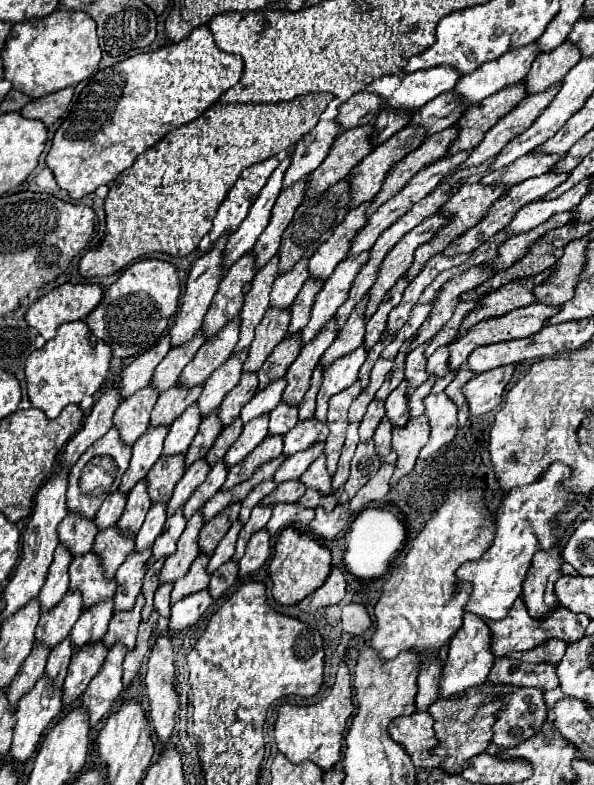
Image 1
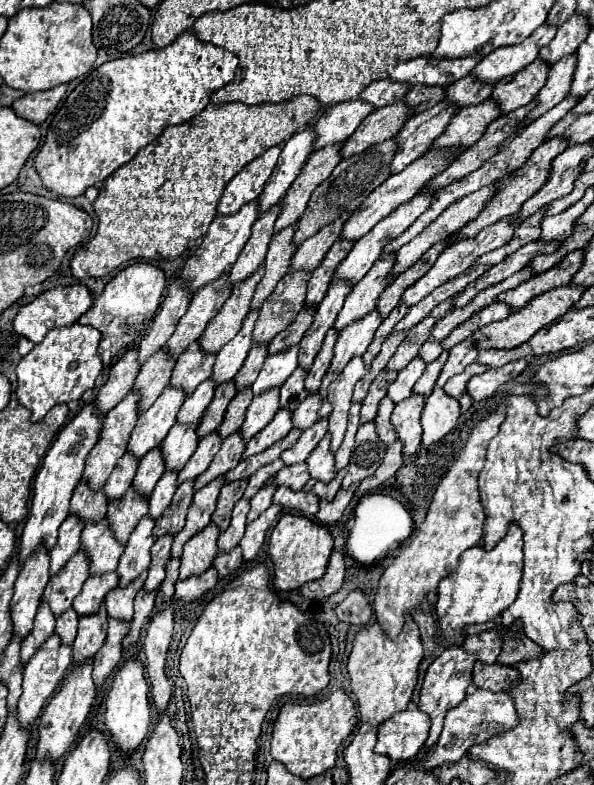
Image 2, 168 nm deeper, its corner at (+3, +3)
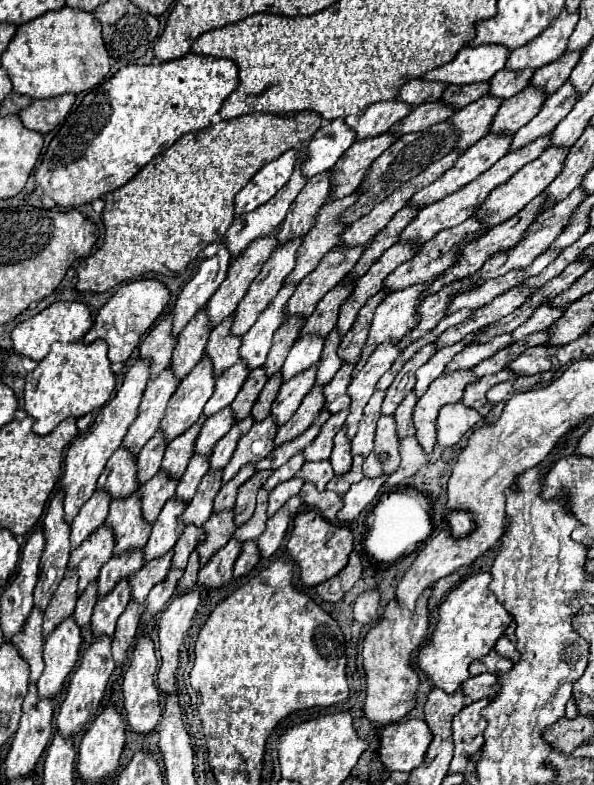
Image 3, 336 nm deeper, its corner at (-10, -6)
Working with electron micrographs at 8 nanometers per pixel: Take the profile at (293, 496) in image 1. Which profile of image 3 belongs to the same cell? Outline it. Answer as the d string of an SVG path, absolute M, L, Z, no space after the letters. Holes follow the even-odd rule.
M319 460L319 462L305 462L303 468L295 474L299 478L305 478L307 482L315 482L319 490L325 490L327 482L335 476L331 462L329 460Z

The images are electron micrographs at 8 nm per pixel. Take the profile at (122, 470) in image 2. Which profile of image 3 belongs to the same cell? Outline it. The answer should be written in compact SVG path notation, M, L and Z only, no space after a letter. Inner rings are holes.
M157 432L157 434L141 448L141 452L139 452L139 456L137 456L137 466L139 466L137 480L139 480L139 484L145 484L149 478L153 478L153 474L159 472L165 448L167 448L167 442L165 442L165 436L163 436L161 432Z

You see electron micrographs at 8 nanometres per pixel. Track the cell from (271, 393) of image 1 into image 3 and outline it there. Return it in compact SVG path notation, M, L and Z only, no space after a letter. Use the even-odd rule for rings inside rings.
M305 334L305 336L301 336L293 344L293 348L291 348L291 352L289 352L289 356L287 356L285 364L283 364L283 370L281 370L283 380L289 380L297 372L301 372L301 370L317 364L319 358L321 358L323 346L325 346L325 338L323 336L317 336L317 334Z

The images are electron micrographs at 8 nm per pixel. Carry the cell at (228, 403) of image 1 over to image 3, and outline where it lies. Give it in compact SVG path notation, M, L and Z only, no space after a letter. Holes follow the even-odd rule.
M295 316L293 320L287 320L277 332L275 332L275 338L273 338L273 346L271 346L271 352L267 356L267 362L265 362L265 372L267 376L273 376L275 372L281 370L291 346L297 342L297 336L301 332L305 324L305 318L299 318Z

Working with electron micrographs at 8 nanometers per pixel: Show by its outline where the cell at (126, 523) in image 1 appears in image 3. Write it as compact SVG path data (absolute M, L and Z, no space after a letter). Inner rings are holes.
M201 414L201 418L189 430L185 430L181 436L177 436L173 442L167 444L167 450L165 450L165 458L163 458L163 466L161 468L169 476L175 476L175 478L181 478L183 476L185 466L187 466L189 458L193 456L195 440L197 440L199 430L201 430L201 426L203 426L205 420L207 420L207 416Z

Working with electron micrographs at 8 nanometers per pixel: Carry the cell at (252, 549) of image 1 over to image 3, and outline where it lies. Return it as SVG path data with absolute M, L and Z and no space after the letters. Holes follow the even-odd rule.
M283 504L283 506L275 512L275 516L271 516L271 518L267 520L267 528L265 528L265 532L259 536L259 540L257 540L263 558L269 558L269 556L279 548L279 544L281 544L283 538L285 538L289 520L295 516L295 512L297 512L295 506Z

